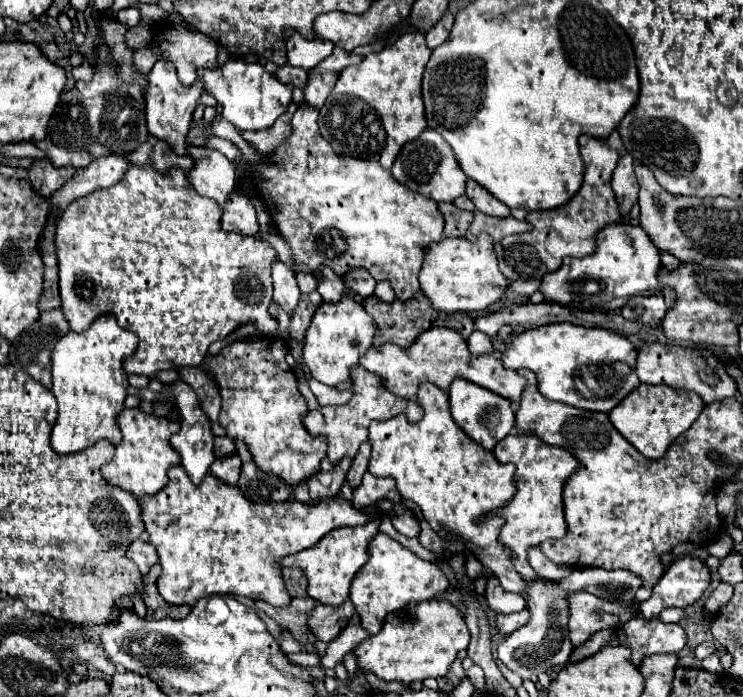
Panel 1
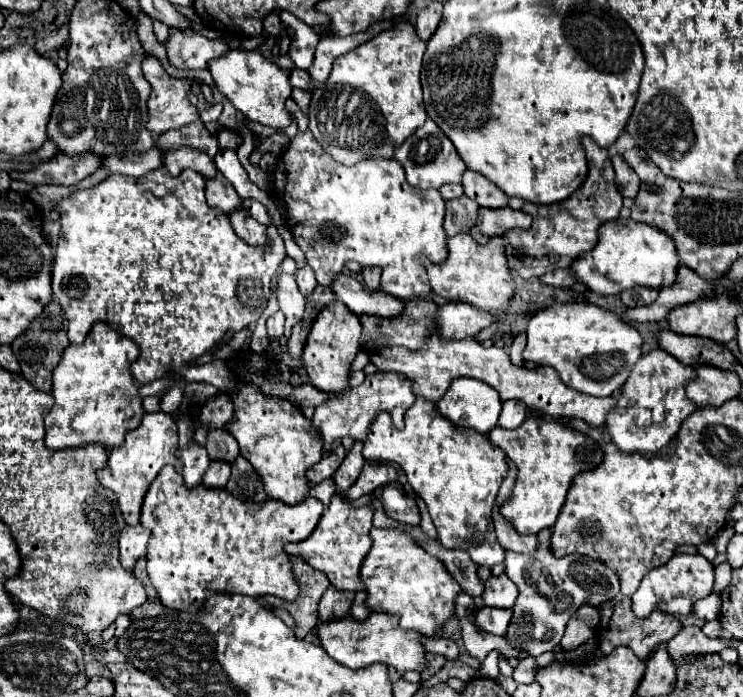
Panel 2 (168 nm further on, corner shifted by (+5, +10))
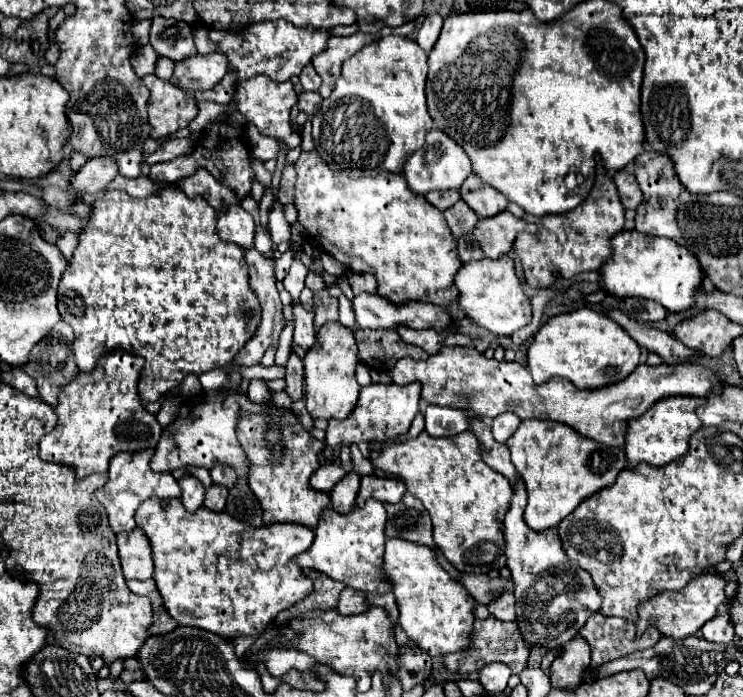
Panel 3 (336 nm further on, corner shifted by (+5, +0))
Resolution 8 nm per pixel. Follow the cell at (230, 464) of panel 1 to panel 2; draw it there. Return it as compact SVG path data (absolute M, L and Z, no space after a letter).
M214 460L214 462L210 462L202 484L206 488L224 488L228 478L230 478L230 464L226 464L222 460Z

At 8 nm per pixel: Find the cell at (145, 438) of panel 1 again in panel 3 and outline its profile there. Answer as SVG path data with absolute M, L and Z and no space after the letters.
M154 448L136 452L136 454L122 452L122 454L114 456L114 460L110 460L110 470L108 470L108 476L110 478L104 484L104 488L100 488L96 492L96 498L106 508L108 518L110 518L110 528L116 534L118 532L130 532L130 530L136 528L134 514L136 514L138 506L146 498L150 498L150 496L158 496L158 498L178 498L180 496L180 486L178 486L178 482L174 480L174 476L170 472L154 472L150 468L152 454L154 454Z

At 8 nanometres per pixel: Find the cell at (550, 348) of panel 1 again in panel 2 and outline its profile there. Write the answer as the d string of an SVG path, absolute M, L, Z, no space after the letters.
M570 302L570 304L552 304L532 316L528 322L528 344L524 348L524 360L534 362L538 366L552 366L558 370L560 380L588 396L612 396L630 376L632 366L642 356L642 336L634 326L624 322L618 314L600 308L596 304Z

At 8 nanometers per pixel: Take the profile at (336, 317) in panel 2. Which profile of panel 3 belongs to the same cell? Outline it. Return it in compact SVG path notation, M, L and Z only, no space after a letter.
M340 322L324 324L316 334L316 344L304 356L304 380L306 380L306 408L312 418L346 418L358 400L358 382L354 370L358 366L358 348L354 332Z

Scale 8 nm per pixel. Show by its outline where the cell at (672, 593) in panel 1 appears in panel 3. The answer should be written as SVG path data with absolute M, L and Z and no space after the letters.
M702 572L702 576L698 574L680 592L660 592L652 596L650 600L638 606L638 622L636 622L638 634L644 632L648 626L656 626L664 636L674 636L674 638L692 636L696 630L702 628L704 622L716 616L718 606L726 600L724 586L726 586L726 580L720 574Z

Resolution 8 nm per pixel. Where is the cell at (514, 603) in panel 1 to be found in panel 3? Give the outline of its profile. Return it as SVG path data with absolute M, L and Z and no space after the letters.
M502 592L488 604L488 612L498 618L498 620L514 620L514 594L512 592Z

